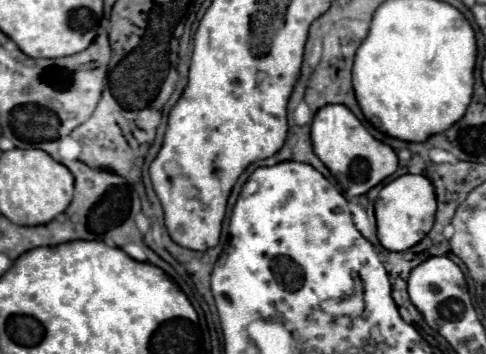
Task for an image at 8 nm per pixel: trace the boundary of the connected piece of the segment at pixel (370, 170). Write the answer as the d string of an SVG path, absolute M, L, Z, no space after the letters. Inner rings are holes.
M328 104L316 112L310 126L310 140L314 154L324 162L324 166L338 180L348 196L366 194L398 168L396 152L388 144L376 140L364 128L364 124L342 104Z

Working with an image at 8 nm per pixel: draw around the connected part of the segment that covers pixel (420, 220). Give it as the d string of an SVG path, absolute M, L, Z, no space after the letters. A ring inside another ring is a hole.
M404 174L388 182L376 200L376 222L378 222L378 240L390 252L404 252L418 244L432 228L436 214L436 194L434 186L426 176Z

